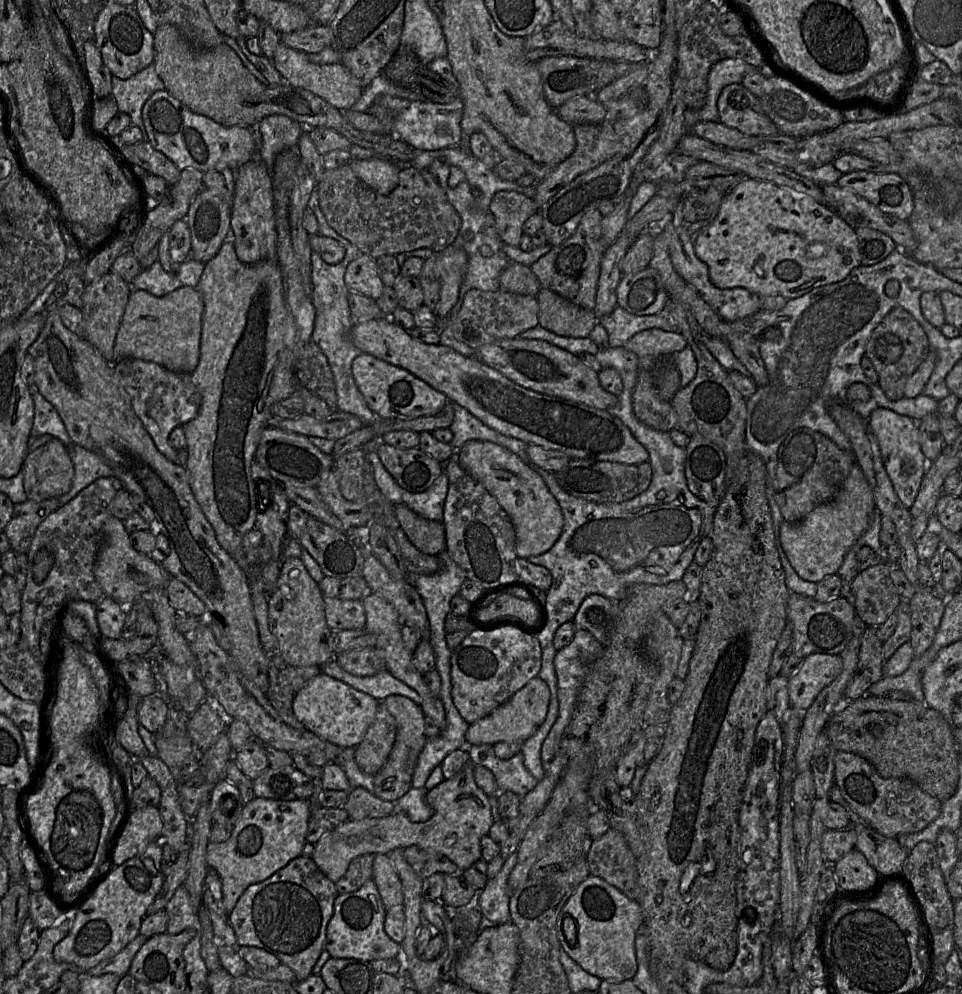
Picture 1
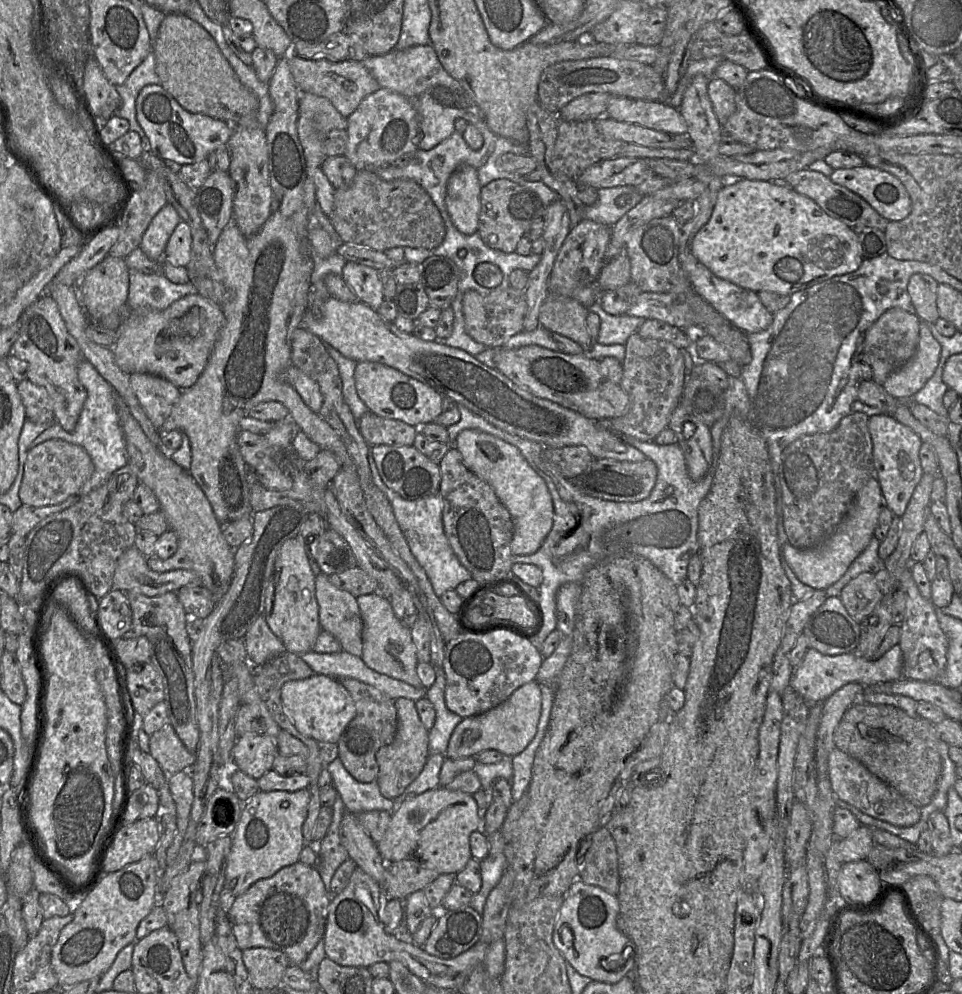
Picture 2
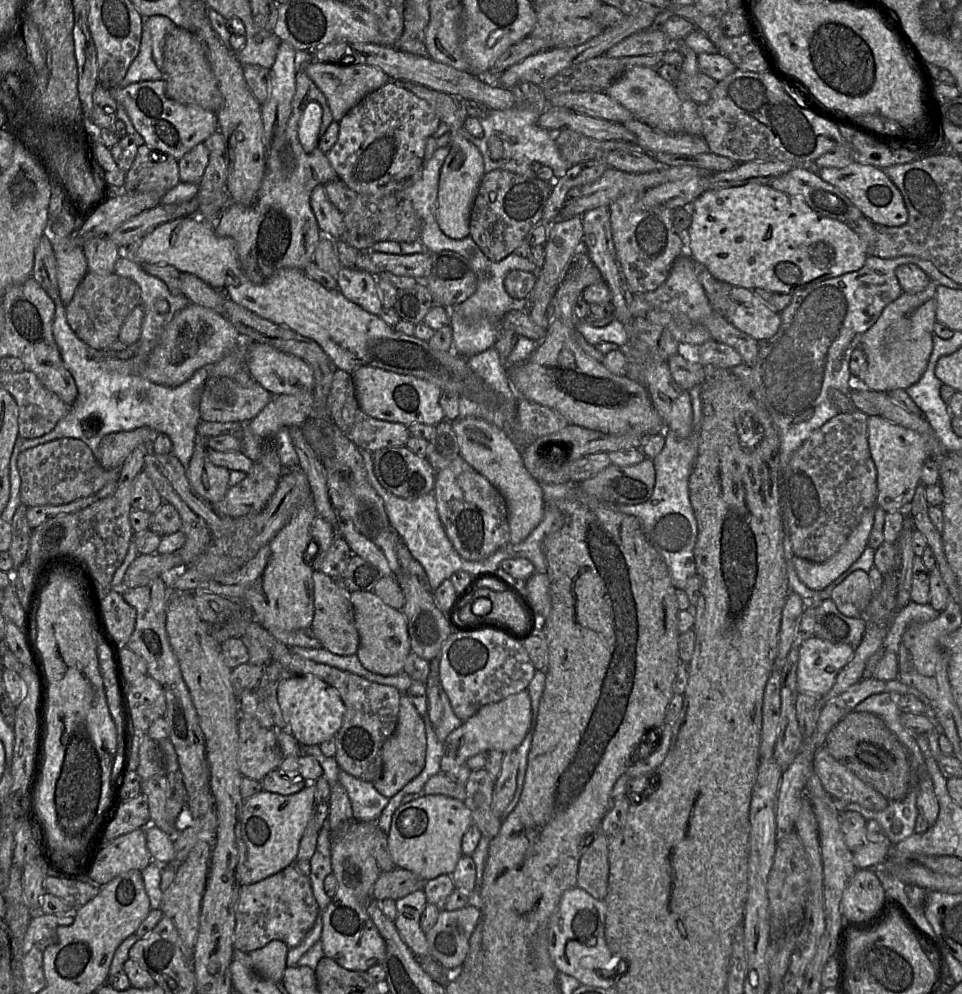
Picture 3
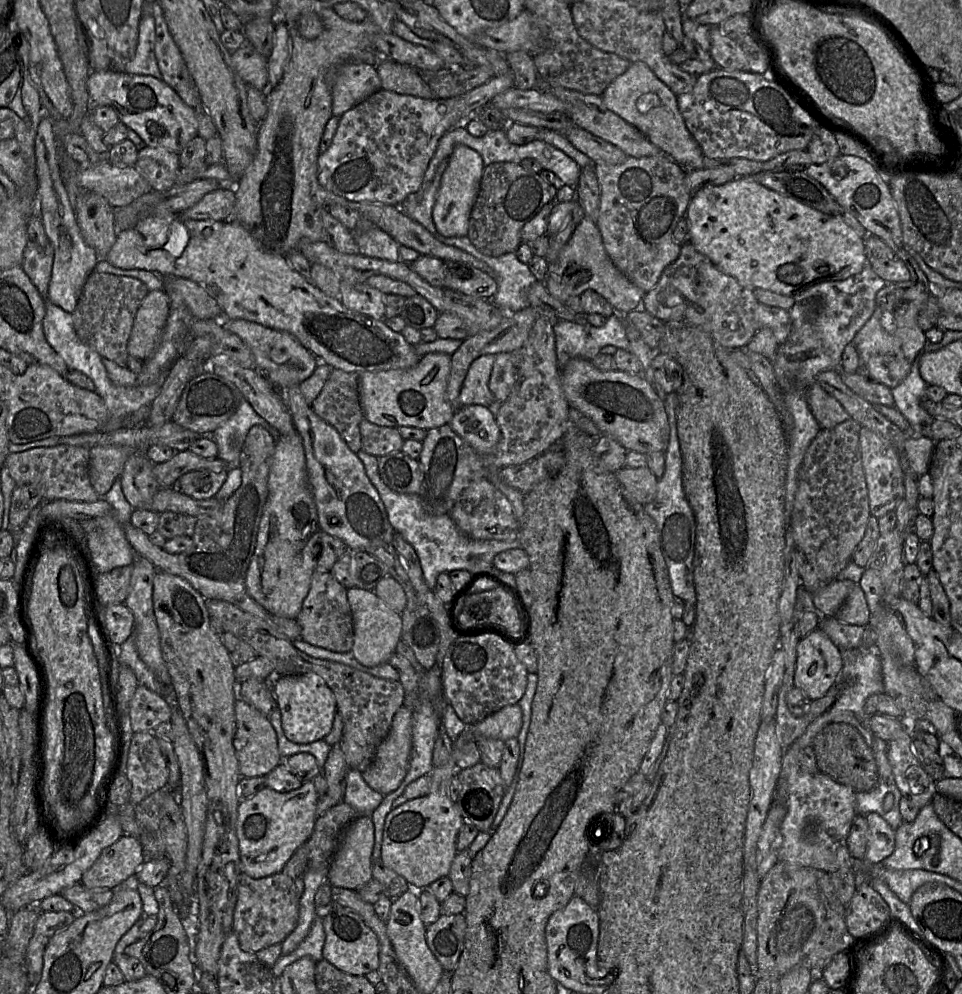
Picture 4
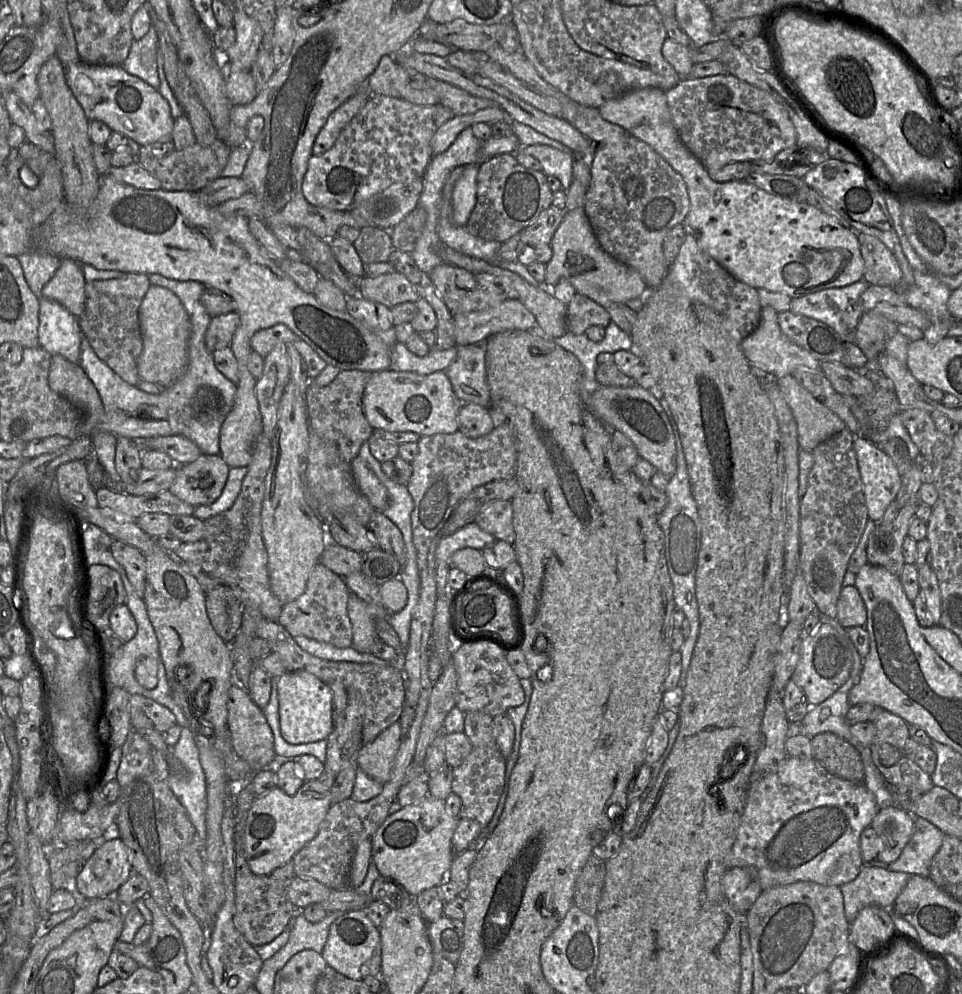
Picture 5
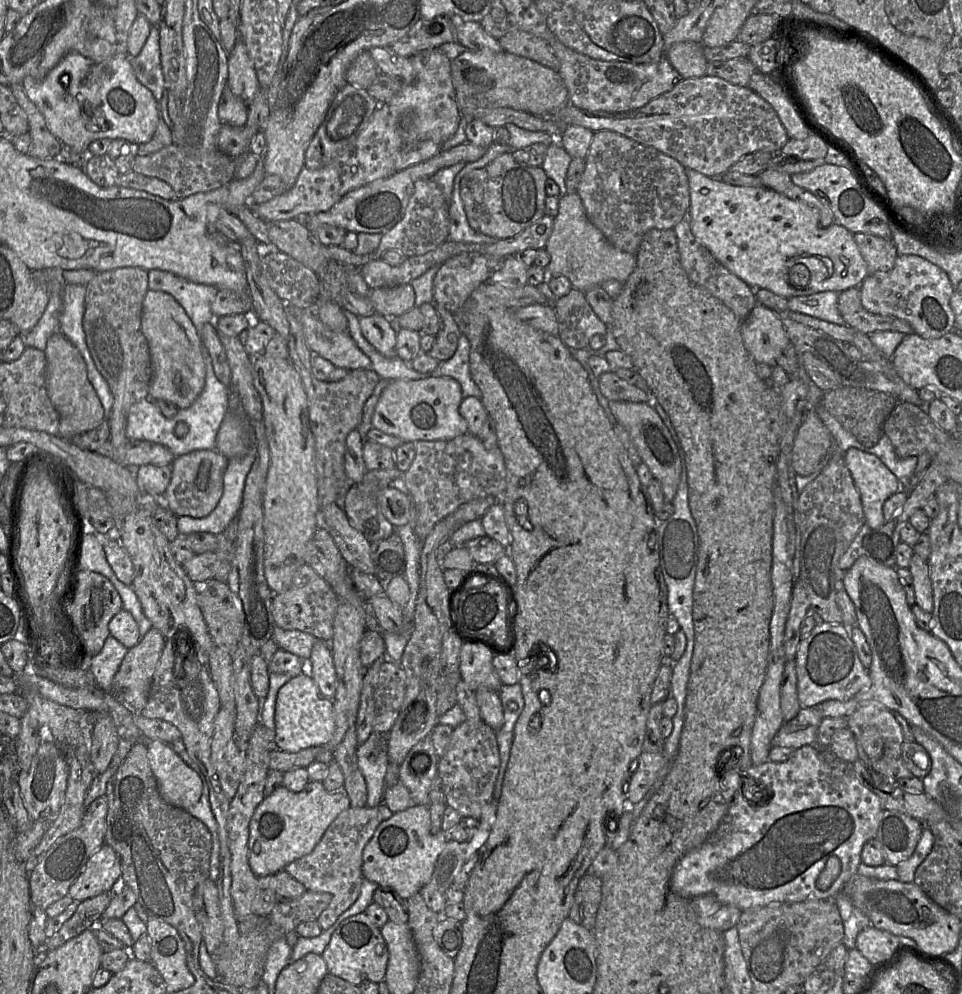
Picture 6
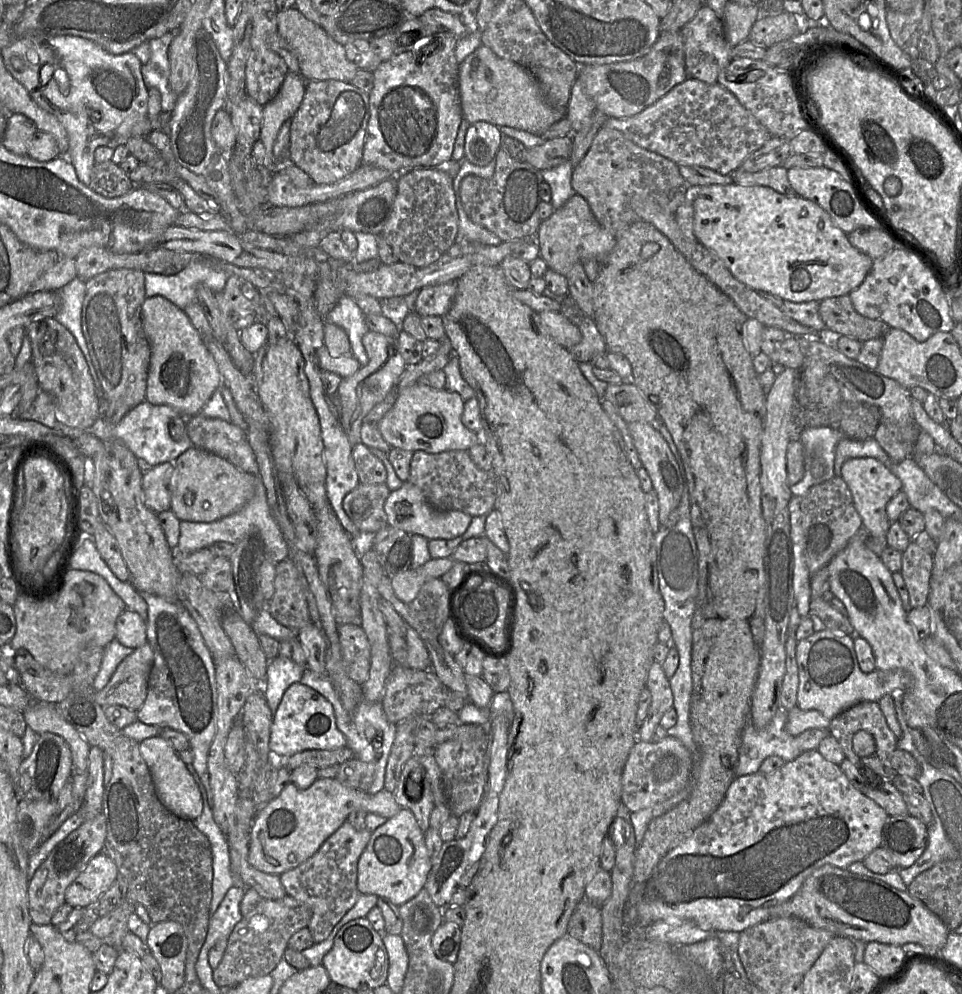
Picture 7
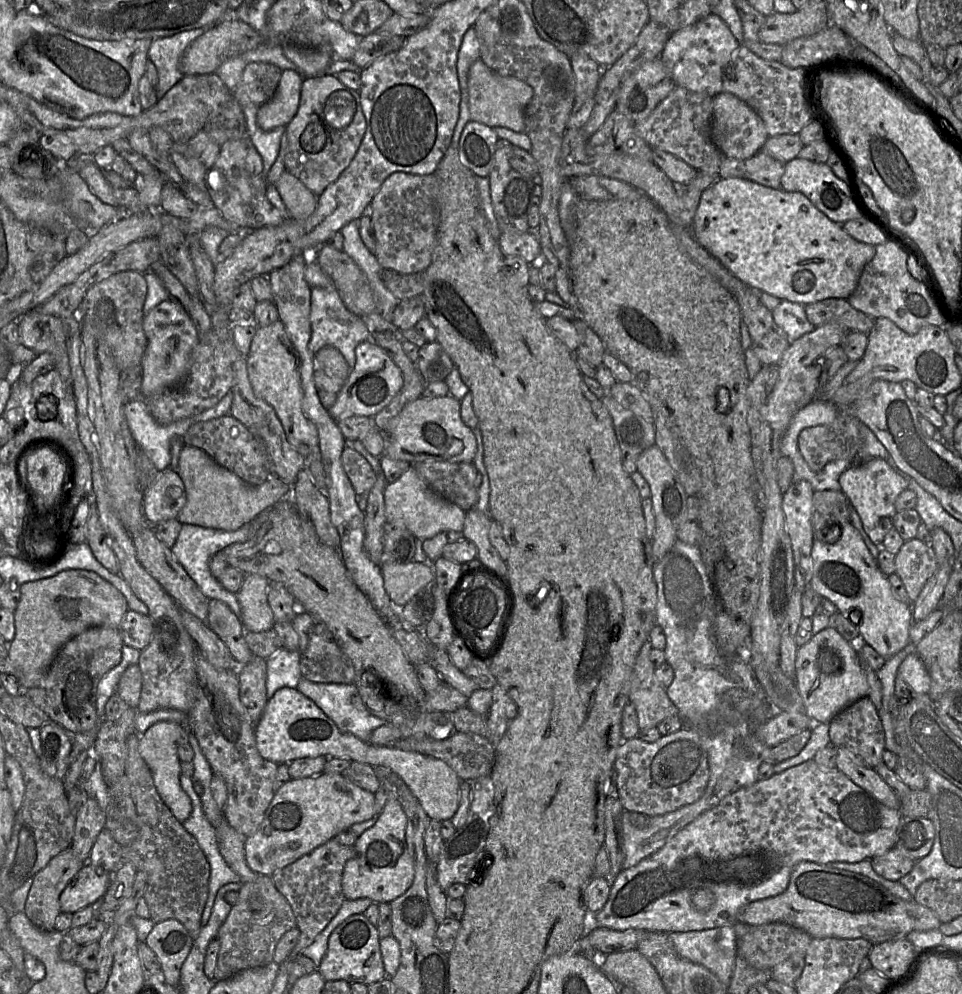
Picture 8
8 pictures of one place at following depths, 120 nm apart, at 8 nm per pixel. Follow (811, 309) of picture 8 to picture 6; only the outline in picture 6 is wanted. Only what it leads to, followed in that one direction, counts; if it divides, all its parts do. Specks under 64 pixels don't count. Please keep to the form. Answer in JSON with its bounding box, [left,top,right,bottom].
[837,287,914,335]

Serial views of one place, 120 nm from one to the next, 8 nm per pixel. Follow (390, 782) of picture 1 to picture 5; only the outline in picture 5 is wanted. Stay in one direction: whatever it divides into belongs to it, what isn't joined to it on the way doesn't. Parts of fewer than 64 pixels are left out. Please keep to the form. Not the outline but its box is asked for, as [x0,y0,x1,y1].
[355,721,401,785]

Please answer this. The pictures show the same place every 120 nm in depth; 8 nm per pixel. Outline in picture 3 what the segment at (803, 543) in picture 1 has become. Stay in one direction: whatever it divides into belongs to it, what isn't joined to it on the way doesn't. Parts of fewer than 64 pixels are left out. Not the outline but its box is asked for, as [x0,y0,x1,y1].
[792,506,877,594]

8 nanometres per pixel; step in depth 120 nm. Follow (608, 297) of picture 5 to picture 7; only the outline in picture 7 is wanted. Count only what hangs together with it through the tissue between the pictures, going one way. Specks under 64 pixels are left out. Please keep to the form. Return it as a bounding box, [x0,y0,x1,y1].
[535,194,616,276]

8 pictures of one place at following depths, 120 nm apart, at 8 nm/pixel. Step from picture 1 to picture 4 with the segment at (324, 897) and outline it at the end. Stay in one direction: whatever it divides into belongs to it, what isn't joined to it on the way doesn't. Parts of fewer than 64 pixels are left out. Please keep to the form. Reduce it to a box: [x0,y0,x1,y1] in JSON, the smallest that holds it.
[233,872,300,953]

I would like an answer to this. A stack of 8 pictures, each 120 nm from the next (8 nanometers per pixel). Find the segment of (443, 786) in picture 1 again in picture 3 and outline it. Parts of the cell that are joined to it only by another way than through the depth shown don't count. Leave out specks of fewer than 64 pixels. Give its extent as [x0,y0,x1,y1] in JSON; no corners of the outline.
[387,794,472,882]

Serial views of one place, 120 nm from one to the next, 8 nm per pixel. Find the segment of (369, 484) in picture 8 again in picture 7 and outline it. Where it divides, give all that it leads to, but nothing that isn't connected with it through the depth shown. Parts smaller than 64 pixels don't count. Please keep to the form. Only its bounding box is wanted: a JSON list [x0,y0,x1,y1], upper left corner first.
[352,442,386,484]

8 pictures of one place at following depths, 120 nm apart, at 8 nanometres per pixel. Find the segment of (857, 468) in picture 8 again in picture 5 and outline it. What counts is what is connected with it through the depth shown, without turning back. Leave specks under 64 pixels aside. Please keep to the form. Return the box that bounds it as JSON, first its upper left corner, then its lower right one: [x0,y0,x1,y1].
[853,436,902,522]

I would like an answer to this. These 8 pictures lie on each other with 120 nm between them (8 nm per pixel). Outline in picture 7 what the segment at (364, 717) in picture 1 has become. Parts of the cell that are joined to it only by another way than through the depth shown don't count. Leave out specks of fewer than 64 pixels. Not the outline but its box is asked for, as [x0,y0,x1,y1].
[269,683,347,758]

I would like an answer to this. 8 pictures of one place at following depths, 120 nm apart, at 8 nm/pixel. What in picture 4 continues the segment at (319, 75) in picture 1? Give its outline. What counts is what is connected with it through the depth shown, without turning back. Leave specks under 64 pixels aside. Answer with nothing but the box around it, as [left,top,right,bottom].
[332,63,381,118]

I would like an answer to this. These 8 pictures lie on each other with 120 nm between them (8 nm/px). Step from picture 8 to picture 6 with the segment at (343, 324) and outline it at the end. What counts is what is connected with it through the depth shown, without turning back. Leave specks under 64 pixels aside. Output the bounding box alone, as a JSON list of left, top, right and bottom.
[344,310,439,379]

